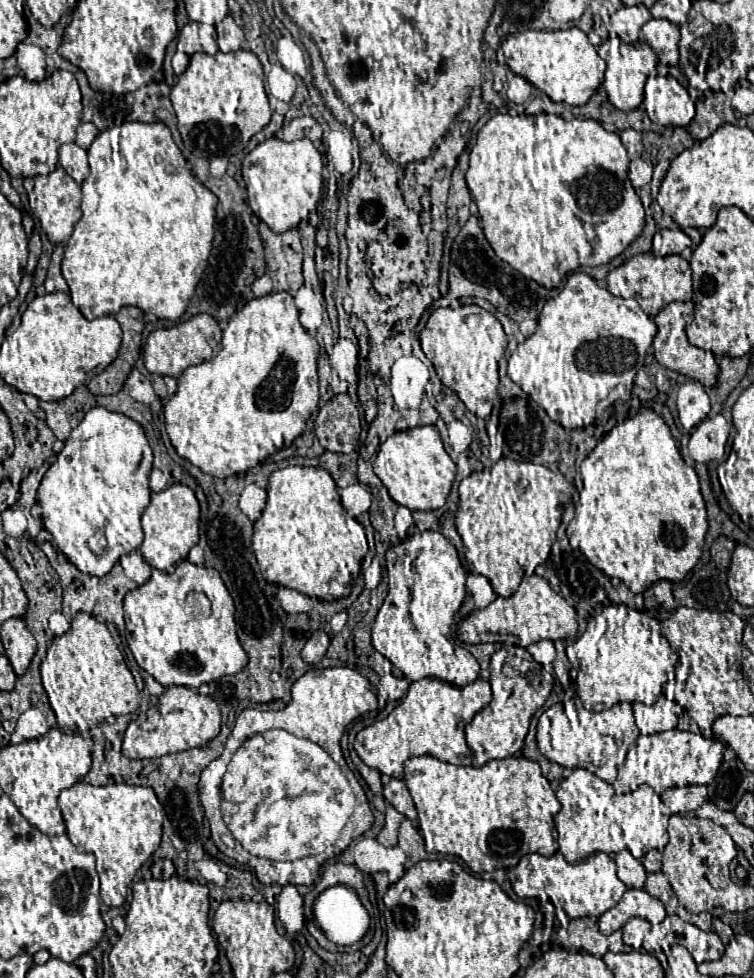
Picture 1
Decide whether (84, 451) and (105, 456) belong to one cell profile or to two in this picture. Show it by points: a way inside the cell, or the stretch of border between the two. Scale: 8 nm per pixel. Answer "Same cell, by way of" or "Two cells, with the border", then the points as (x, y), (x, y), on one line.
Same cell, by way of (94, 458)

